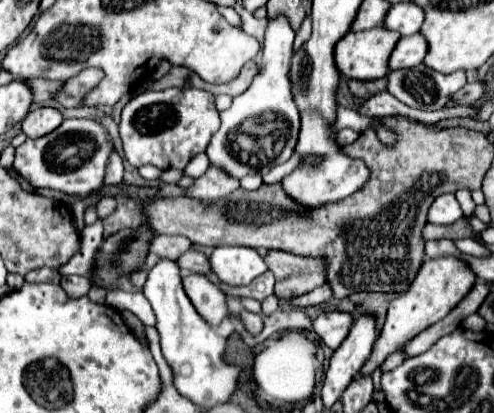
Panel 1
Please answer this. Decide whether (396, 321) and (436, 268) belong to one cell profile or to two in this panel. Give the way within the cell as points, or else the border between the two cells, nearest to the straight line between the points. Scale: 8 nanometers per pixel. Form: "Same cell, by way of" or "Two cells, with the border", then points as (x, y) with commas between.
Same cell, by way of (415, 316)

